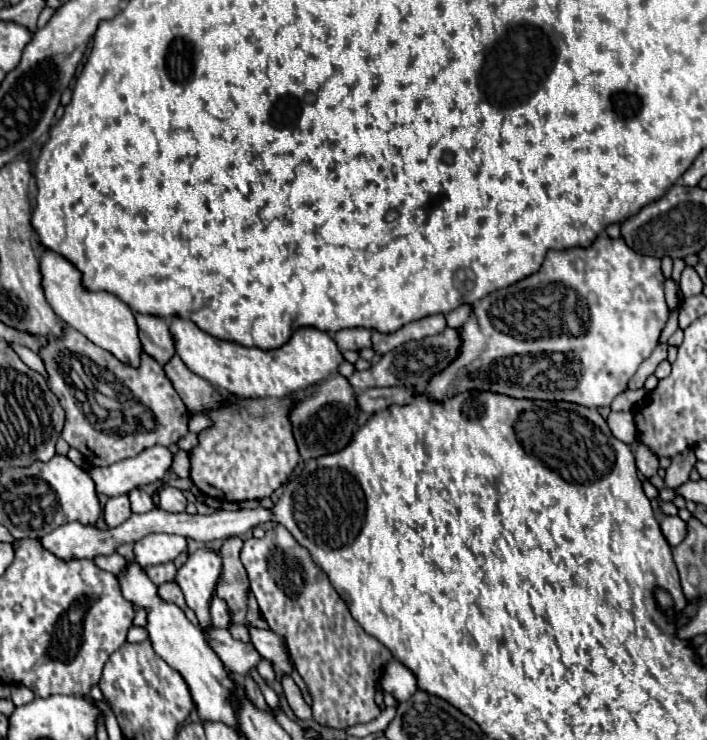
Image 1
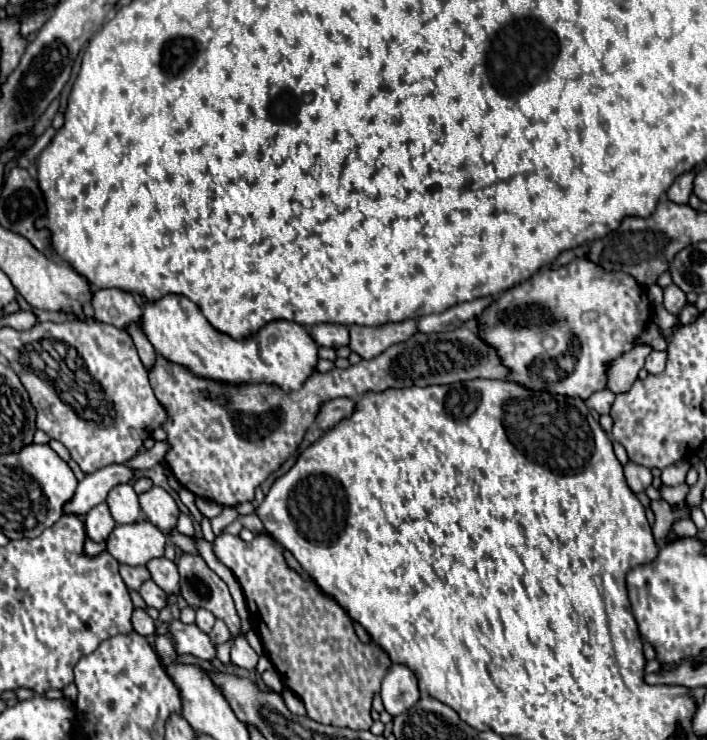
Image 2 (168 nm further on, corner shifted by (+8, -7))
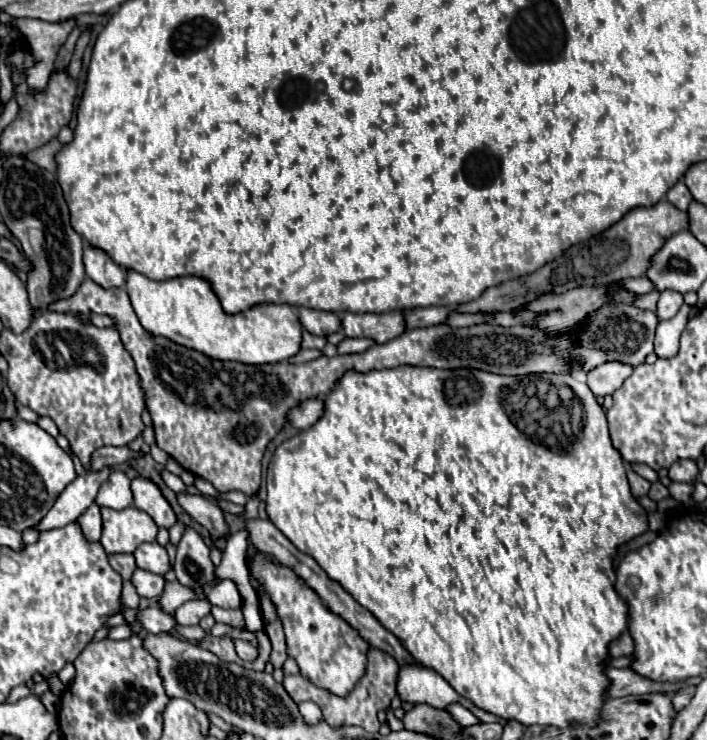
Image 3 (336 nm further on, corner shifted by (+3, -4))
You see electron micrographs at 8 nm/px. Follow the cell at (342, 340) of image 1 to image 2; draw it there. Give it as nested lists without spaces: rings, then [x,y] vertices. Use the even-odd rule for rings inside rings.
[[[315,324],[311,326],[311,336],[319,346],[339,348],[339,346],[347,346],[349,330],[343,324]]]

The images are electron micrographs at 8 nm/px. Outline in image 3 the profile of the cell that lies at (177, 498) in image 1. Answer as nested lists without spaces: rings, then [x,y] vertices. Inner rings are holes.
[[[138,477],[132,481],[132,493],[134,493],[134,507],[146,511],[158,527],[170,529],[178,519],[176,513],[172,511],[170,503],[162,495],[160,487],[144,477]]]

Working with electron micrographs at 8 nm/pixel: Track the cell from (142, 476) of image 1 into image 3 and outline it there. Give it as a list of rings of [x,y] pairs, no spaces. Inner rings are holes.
[[[104,467],[102,471],[92,471],[92,473],[76,477],[62,491],[54,507],[48,511],[48,515],[40,521],[36,529],[44,531],[44,529],[54,529],[54,527],[64,527],[76,521],[96,501],[98,489],[108,479],[108,475],[110,475],[110,469]]]

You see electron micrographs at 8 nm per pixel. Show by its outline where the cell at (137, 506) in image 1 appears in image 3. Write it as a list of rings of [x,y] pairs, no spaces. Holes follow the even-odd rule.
[[[114,469],[108,477],[108,481],[100,487],[96,503],[100,507],[110,507],[110,509],[124,509],[132,505],[132,489],[130,489],[130,479],[126,477],[124,471]]]

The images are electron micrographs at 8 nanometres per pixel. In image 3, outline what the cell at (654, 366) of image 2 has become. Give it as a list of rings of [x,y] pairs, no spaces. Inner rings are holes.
[[[682,305],[678,315],[670,321],[660,321],[658,331],[656,331],[656,339],[654,339],[654,353],[660,359],[670,359],[678,353],[678,339],[682,329],[688,323],[688,316],[690,313],[690,305]]]

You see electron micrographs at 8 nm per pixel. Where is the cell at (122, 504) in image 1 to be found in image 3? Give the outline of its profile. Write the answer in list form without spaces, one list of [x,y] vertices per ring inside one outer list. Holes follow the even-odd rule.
[[[92,503],[80,517],[78,523],[84,531],[84,537],[88,541],[98,541],[102,535],[102,515],[100,515],[100,507],[96,503]]]

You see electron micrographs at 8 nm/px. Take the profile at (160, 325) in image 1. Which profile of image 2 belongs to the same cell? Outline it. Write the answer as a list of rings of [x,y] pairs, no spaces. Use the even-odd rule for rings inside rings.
[[[93,288],[93,310],[99,322],[109,322],[123,328],[127,322],[139,322],[141,304],[131,292],[119,288]]]

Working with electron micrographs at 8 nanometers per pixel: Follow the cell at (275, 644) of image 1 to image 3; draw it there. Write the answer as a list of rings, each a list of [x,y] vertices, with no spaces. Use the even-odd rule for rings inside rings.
[[[186,527],[186,533],[178,545],[174,573],[184,587],[204,589],[210,591],[222,579],[216,575],[216,567],[210,561],[210,549],[204,545],[202,537],[192,529]]]

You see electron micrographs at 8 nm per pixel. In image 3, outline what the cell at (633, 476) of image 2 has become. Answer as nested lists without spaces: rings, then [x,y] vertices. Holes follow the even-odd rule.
[[[630,467],[626,469],[626,475],[628,475],[628,481],[630,481],[630,489],[632,489],[632,495],[634,497],[644,497],[648,491],[650,491],[650,481],[640,477],[638,473],[634,473]]]

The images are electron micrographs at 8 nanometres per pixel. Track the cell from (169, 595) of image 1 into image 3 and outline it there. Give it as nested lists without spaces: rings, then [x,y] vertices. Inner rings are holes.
[[[136,569],[136,571],[134,571],[132,583],[134,583],[138,595],[144,597],[144,599],[158,597],[158,595],[162,595],[162,591],[164,591],[164,577],[154,575],[154,573],[150,573],[150,571],[144,571],[144,569]]]

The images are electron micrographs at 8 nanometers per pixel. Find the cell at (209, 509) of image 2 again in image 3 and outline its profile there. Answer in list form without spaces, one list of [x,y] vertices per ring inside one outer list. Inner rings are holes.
[[[164,471],[164,473],[162,473],[162,479],[164,479],[164,483],[166,483],[174,493],[184,493],[184,483],[182,483],[180,477]]]

